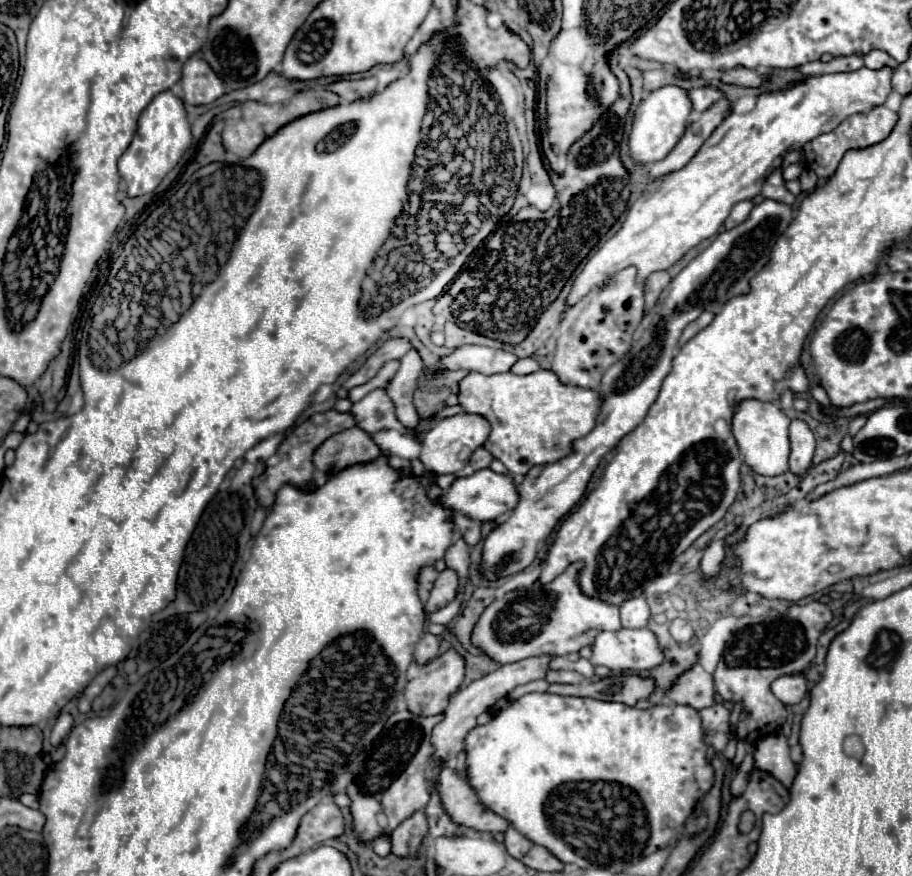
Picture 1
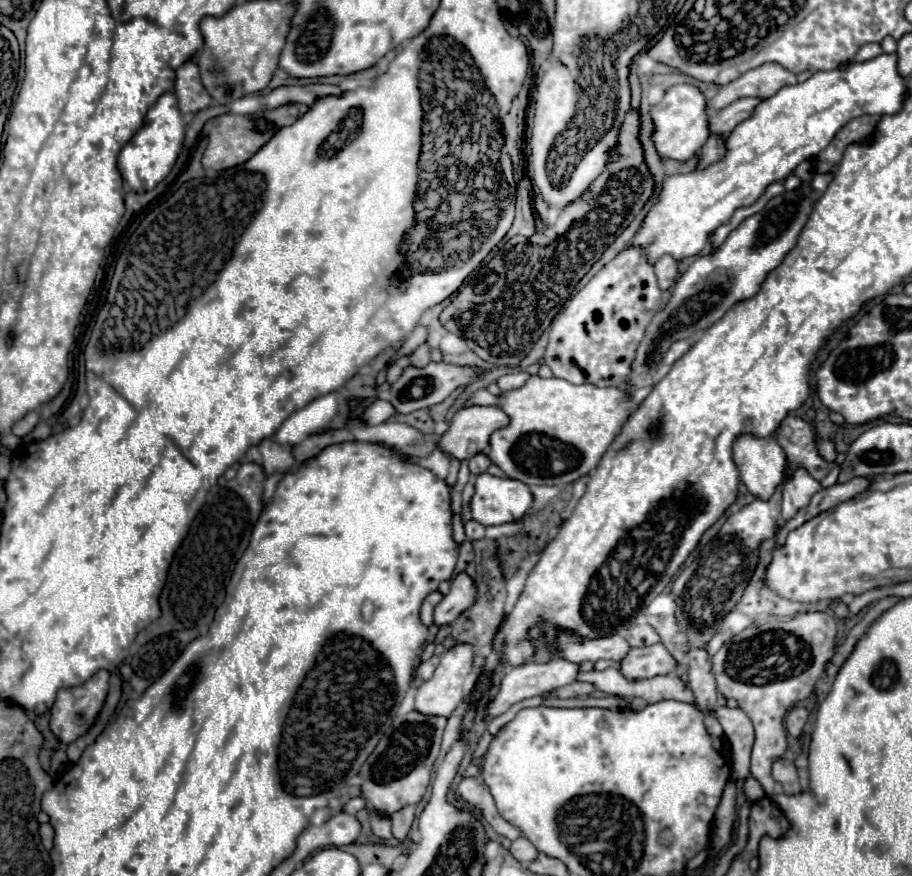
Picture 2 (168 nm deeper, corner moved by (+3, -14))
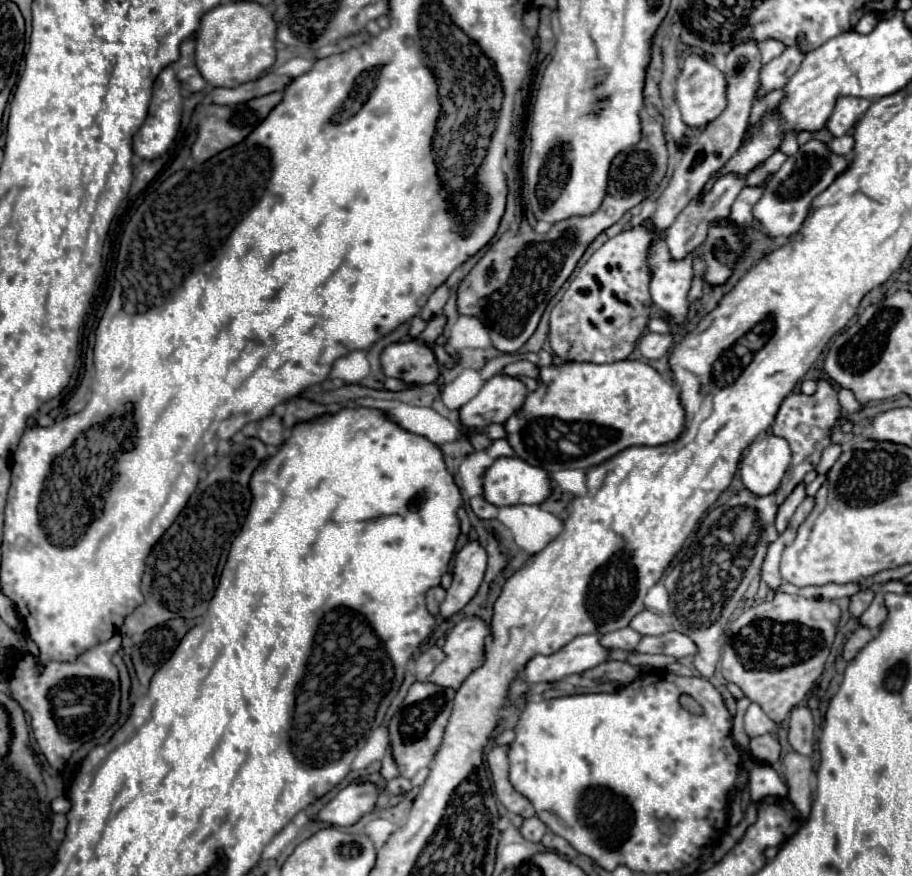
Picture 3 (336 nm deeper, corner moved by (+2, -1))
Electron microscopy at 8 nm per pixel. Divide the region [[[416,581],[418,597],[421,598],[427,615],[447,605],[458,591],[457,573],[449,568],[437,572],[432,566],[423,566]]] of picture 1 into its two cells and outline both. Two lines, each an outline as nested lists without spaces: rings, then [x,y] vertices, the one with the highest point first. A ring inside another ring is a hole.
[[[423,566],[417,574],[417,593],[423,604],[426,604],[426,601],[429,600],[431,588],[433,588],[438,575],[439,572],[432,566]]]
[[[446,568],[439,572],[437,579],[435,579],[433,588],[431,588],[429,600],[424,604],[426,614],[432,614],[434,611],[441,609],[456,597],[458,585],[458,577],[455,571]]]

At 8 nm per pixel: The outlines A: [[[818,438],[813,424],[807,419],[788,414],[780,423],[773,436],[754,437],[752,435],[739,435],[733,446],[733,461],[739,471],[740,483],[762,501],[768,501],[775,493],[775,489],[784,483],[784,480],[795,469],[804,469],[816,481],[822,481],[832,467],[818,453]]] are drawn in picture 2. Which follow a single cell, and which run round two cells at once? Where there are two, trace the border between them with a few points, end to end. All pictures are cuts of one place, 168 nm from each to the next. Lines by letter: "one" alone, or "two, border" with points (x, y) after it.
A: two, border (773, 436), (786, 458), (784, 469), (786, 476)

